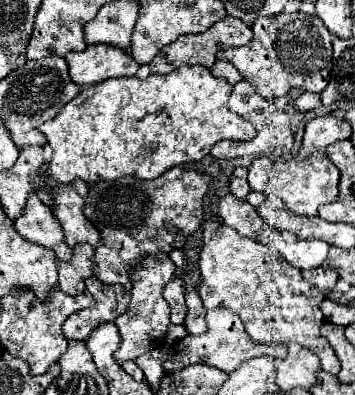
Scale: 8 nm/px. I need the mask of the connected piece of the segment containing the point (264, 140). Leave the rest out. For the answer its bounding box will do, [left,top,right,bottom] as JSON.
[211,80,293,158]

